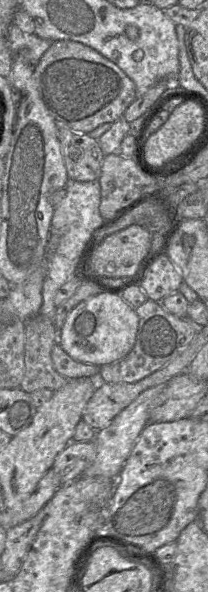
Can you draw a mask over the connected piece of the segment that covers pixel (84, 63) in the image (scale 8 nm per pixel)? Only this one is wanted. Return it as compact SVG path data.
M70 40L51 44L34 69L34 79L54 119L77 133L88 134L105 123L113 124L138 98L134 82L115 63L95 49Z

